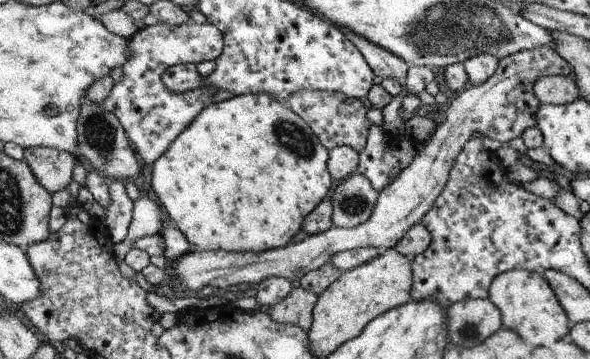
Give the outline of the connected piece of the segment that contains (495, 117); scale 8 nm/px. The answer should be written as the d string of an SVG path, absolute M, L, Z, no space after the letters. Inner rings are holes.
M540 46L534 49L520 50L515 54L498 59L495 74L492 74L491 78L488 78L483 84L473 85L471 88L461 91L454 95L448 102L445 118L437 121L437 128L434 134L428 141L422 143L420 151L401 170L398 177L387 188L380 190L371 216L364 223L350 229L332 226L325 232L309 235L305 240L301 240L301 242L289 243L289 245L285 245L284 247L258 253L234 253L221 249L218 251L189 252L172 262L175 272L174 277L179 280L179 285L174 288L167 285L155 285L156 290L154 292L160 296L176 298L194 295L204 286L213 286L216 291L224 291L227 288L257 286L258 283L269 277L285 277L296 284L302 276L324 265L336 252L348 251L359 247L375 247L381 251L395 247L401 238L403 238L407 229L411 228L414 224L421 223L423 216L433 206L435 199L441 194L444 186L448 183L450 170L453 168L458 154L469 138L475 132L479 132L493 140L509 142L511 139L521 136L527 128L537 127L536 114L541 103L535 96L533 90L534 82L538 81L542 76L561 74L572 76L572 66L564 58L561 58L553 47Z

